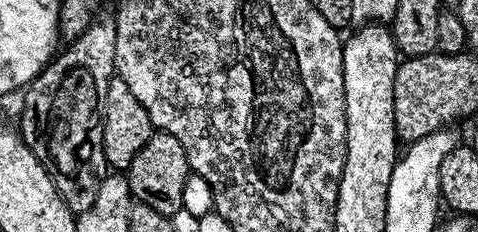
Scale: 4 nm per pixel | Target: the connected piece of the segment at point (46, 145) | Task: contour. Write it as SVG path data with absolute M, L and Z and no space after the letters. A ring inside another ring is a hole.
M98 16L91 21L83 34L66 44L42 69L41 76L34 77L24 90L25 106L21 109L21 125L19 124L21 140L37 156L39 163L43 163L63 203L67 203L67 207L75 215L87 211L87 207L95 203L95 195L99 195L101 180L107 175L103 155L103 127L105 126L103 106L107 87L115 75L113 64L115 63L116 30L117 23L112 16Z

